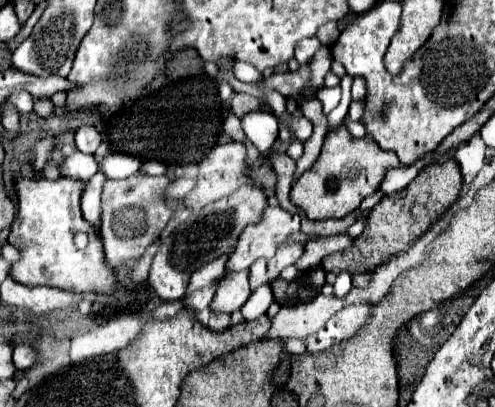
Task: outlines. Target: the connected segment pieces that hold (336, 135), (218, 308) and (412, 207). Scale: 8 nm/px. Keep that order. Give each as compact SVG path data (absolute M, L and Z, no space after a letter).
M342 124L326 134L318 160L296 180L296 188L292 186L290 200L312 220L344 218L356 210L368 194L378 190L386 170L390 168L400 168L400 160L394 152L380 150L372 138L354 138Z
M248 270L244 272L232 272L226 274L218 282L218 290L210 302L210 310L220 314L232 314L244 306L244 302L250 296L250 286L248 286Z
M454 158L424 168L400 194L384 196L370 210L366 228L360 234L360 238L356 238L350 248L326 256L322 260L322 268L332 274L340 272L352 274L352 270L372 272L374 268L384 264L384 260L408 250L408 246L414 240L418 240L418 236L422 236L454 204L454 200L458 200L460 192L462 192L462 174Z

